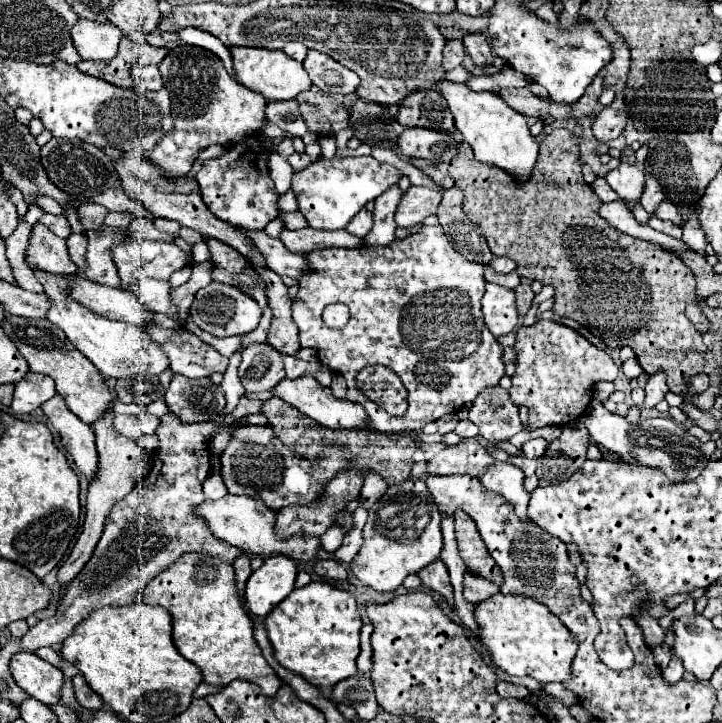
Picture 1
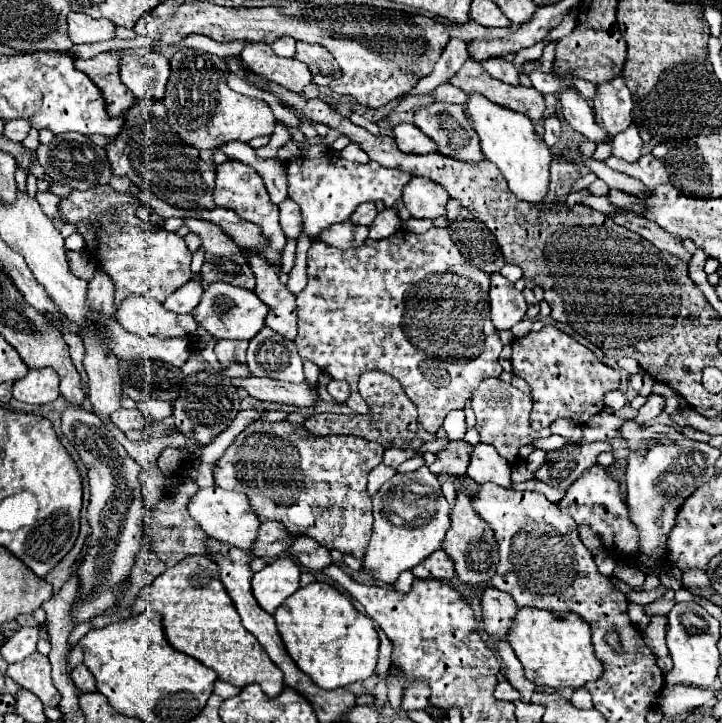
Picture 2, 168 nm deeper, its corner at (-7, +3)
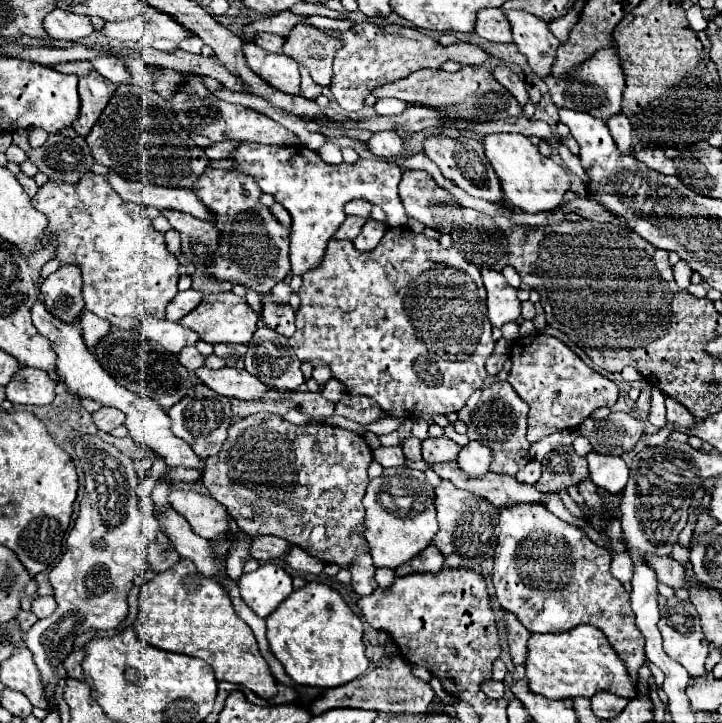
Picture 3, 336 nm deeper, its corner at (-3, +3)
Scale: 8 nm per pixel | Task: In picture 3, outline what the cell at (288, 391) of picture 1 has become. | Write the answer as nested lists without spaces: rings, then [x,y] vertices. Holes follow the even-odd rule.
[[[198,368],[196,374],[214,392],[218,392],[220,396],[228,396],[228,398],[260,400],[270,392],[270,388],[262,384],[260,380],[256,380],[256,376],[252,376],[246,370],[238,370],[238,368],[222,368],[222,370]]]

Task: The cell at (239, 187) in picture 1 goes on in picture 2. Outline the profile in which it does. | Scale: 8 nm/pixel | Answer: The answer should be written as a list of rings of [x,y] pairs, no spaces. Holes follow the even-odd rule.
[[[228,160],[224,164],[218,164],[216,168],[216,188],[214,188],[214,202],[216,206],[234,210],[242,220],[254,222],[260,226],[262,236],[268,240],[268,252],[256,252],[262,256],[268,264],[280,266],[282,264],[282,252],[286,246],[286,234],[282,232],[282,226],[278,222],[278,206],[270,202],[268,190],[256,170],[248,170],[246,164],[240,164],[238,160]]]

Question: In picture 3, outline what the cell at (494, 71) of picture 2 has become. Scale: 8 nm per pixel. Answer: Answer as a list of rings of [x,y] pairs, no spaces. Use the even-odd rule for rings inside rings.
[[[496,66],[494,70],[492,70],[492,76],[506,88],[506,90],[510,90],[512,92],[512,96],[524,106],[526,102],[528,102],[528,92],[526,92],[526,86],[524,86],[524,82],[516,76],[516,72],[512,72],[512,68],[510,66]]]

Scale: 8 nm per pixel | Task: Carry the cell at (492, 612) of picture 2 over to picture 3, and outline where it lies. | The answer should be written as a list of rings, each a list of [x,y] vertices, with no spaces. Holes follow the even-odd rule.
[[[504,610],[504,618],[506,618],[506,630],[508,630],[508,648],[510,648],[510,656],[514,664],[524,664],[526,658],[526,642],[528,642],[528,630],[524,628],[524,624],[520,624],[520,620],[516,620],[516,616],[508,614]]]

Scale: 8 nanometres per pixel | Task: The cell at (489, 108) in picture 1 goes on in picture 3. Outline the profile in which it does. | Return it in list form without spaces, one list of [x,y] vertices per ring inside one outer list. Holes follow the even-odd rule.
[[[488,134],[484,136],[484,152],[490,160],[496,176],[500,178],[504,198],[526,212],[554,210],[562,202],[562,194],[570,188],[570,178],[562,166],[540,154],[538,146],[524,134]]]

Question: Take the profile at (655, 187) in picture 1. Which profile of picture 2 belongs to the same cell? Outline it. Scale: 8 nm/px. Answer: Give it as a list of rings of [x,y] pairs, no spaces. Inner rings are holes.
[[[650,152],[642,154],[634,164],[624,162],[620,158],[610,156],[608,160],[604,160],[612,170],[618,170],[622,174],[628,174],[632,178],[642,180],[646,186],[658,186],[658,184],[666,184],[668,182],[668,172],[666,172],[666,160],[664,158],[656,158]]]

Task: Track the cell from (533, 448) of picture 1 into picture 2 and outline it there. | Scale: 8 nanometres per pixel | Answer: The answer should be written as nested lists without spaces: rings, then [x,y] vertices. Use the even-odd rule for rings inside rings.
[[[534,450],[534,452],[526,458],[526,466],[528,466],[530,472],[536,472],[536,470],[544,464],[544,460],[546,460],[546,452],[544,452],[544,450]]]

